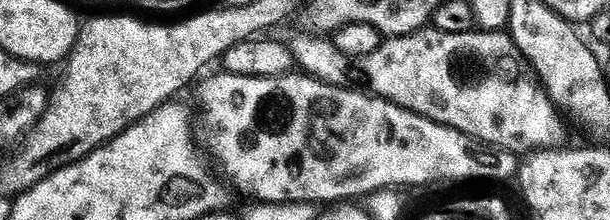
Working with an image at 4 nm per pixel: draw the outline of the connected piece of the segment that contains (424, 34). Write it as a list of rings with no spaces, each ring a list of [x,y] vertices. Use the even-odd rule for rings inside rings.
[[[427,27],[410,33],[406,37],[391,37],[383,40],[382,46],[372,55],[361,60],[345,57],[336,47],[333,39],[326,35],[309,35],[310,37],[298,37],[289,42],[289,47],[294,53],[297,68],[305,76],[314,77],[317,81],[323,81],[326,85],[354,87],[361,79],[375,98],[391,105],[398,105],[402,109],[409,109],[421,117],[425,117],[436,124],[445,125],[456,129],[477,141],[481,141],[497,149],[506,149],[517,155],[522,155],[529,145],[538,151],[546,151],[551,147],[562,144],[562,121],[560,113],[545,88],[534,89],[532,85],[528,89],[516,89],[516,83],[529,79],[532,69],[518,50],[518,45],[513,37],[506,31],[471,31],[464,34],[440,35],[438,29]],[[536,113],[548,113],[544,119]]]

